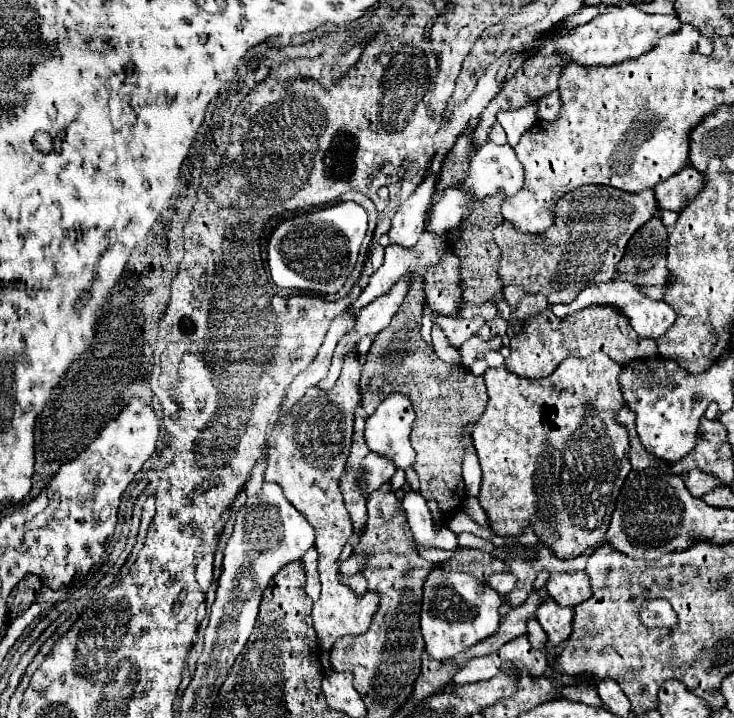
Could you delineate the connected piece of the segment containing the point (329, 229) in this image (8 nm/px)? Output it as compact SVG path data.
M337 203L319 211L299 213L273 227L267 241L271 281L281 289L337 293L351 275L367 231L367 213L357 203Z

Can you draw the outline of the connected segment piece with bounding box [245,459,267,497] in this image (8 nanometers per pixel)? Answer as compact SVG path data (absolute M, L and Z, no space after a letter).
M263 459L263 463L259 463L259 465L255 465L253 467L253 471L251 471L251 477L249 477L249 481L247 481L247 487L245 487L245 493L247 493L247 497L253 497L253 495L257 495L259 493L259 489L261 489L261 485L263 485L263 475L265 475L265 459Z

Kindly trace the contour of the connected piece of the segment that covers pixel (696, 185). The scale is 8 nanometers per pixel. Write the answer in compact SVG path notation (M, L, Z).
M685 167L679 175L655 187L655 199L659 211L681 211L687 201L691 201L703 187L703 175L691 167Z

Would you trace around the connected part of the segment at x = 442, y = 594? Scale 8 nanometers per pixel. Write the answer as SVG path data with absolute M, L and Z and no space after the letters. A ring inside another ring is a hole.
M437 567L427 575L423 583L421 603L421 633L425 639L425 651L435 659L449 659L497 631L503 597L467 573Z

